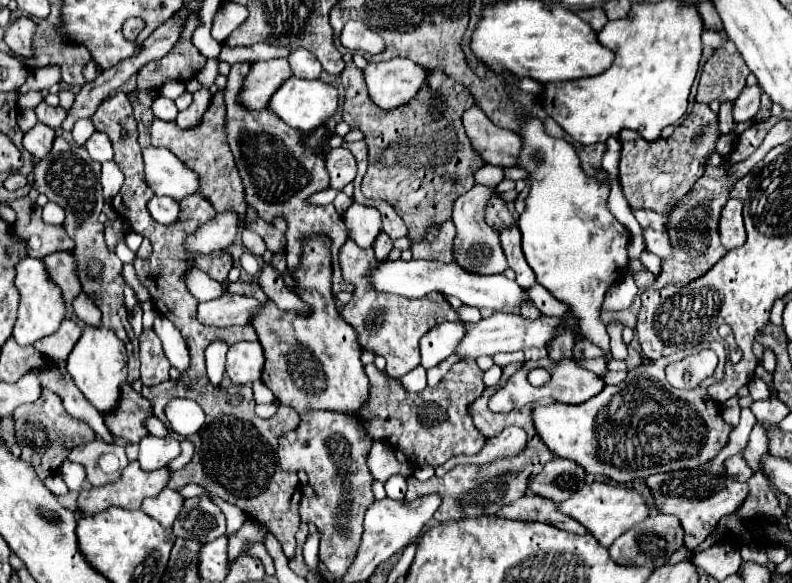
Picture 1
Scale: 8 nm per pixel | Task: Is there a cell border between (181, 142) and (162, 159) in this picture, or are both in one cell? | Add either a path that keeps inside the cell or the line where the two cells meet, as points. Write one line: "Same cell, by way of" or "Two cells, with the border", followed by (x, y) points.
Two cells, with the border (152, 144), (157, 147), (167, 148), (176, 155), (178, 160), (189, 166), (195, 172), (195, 175), (198, 175), (200, 192)

